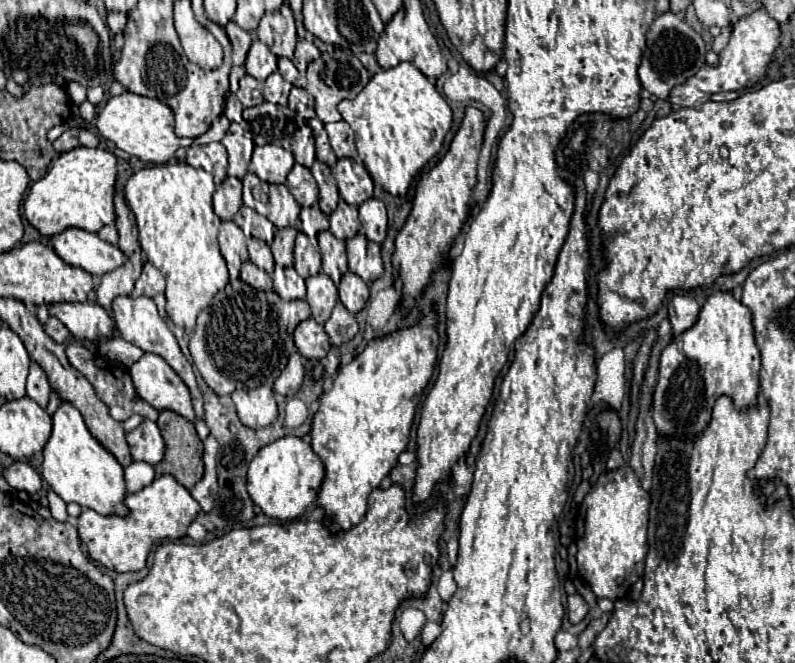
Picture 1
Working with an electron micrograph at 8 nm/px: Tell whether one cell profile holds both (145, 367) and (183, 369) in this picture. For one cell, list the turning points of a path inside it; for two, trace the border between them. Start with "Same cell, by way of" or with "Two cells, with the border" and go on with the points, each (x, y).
Two cells, with the border (145, 353), (162, 356), (176, 371), (176, 374), (182, 378), (190, 389), (196, 416), (203, 419)

